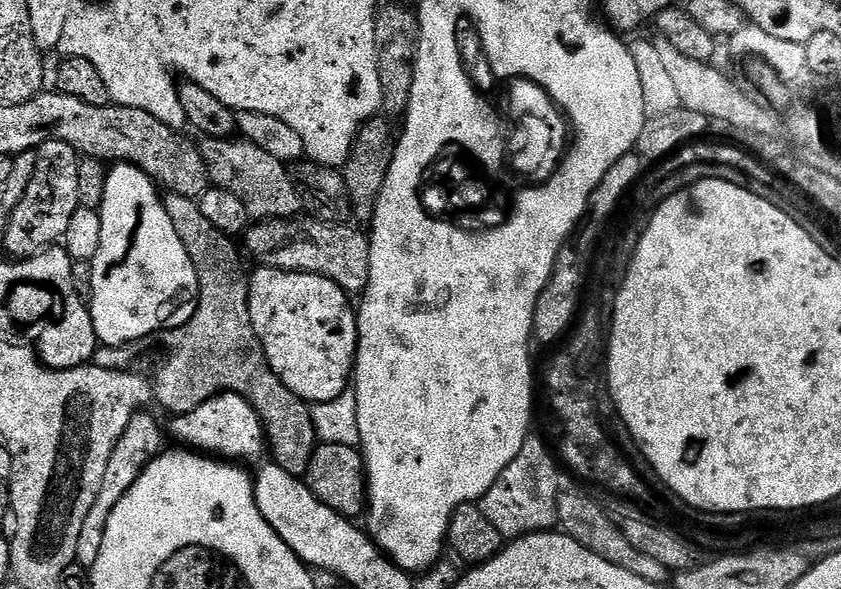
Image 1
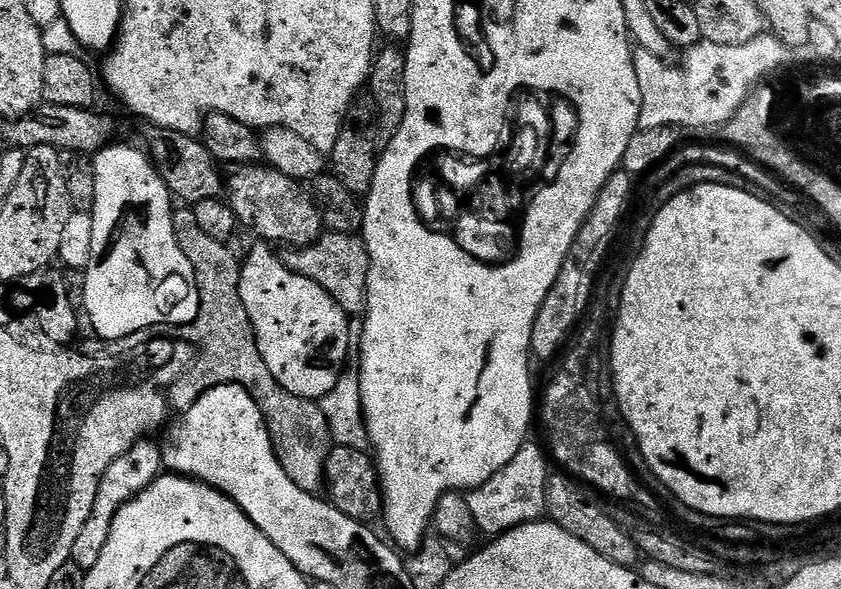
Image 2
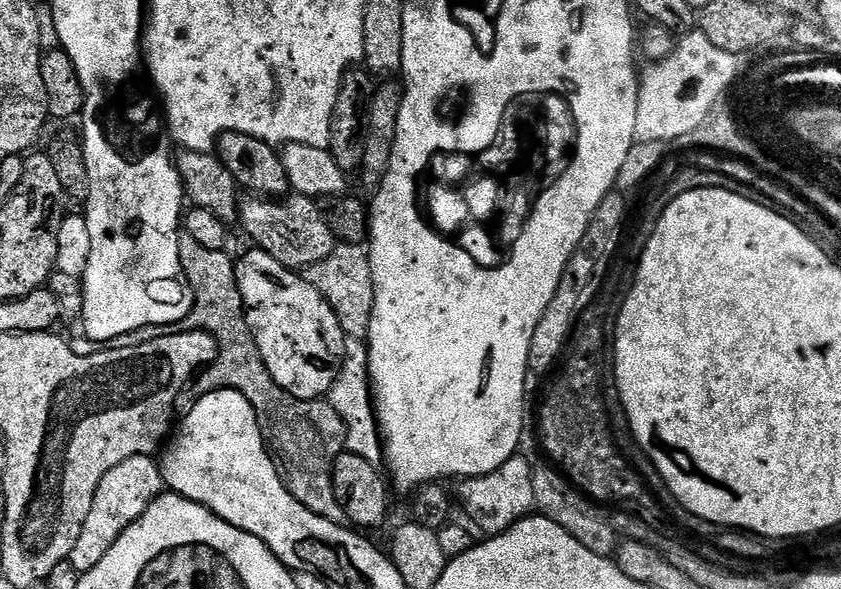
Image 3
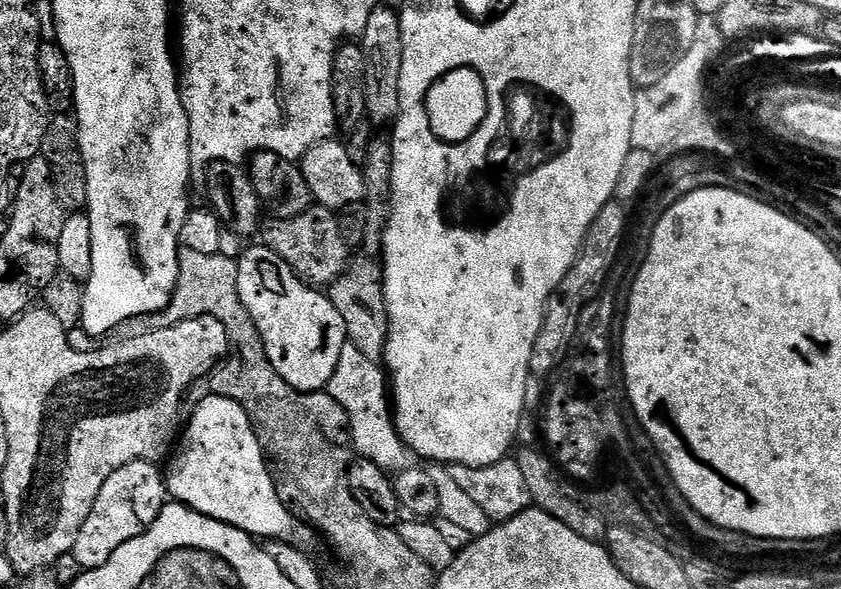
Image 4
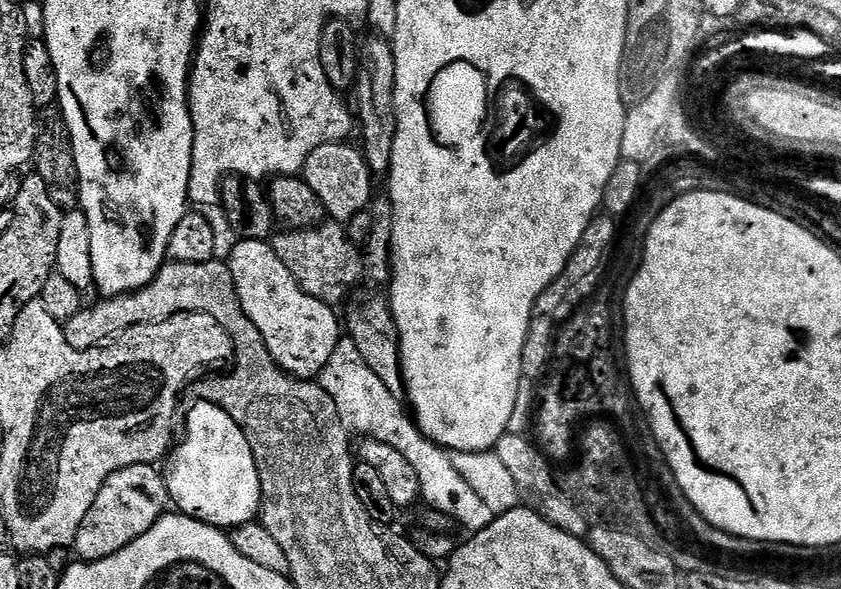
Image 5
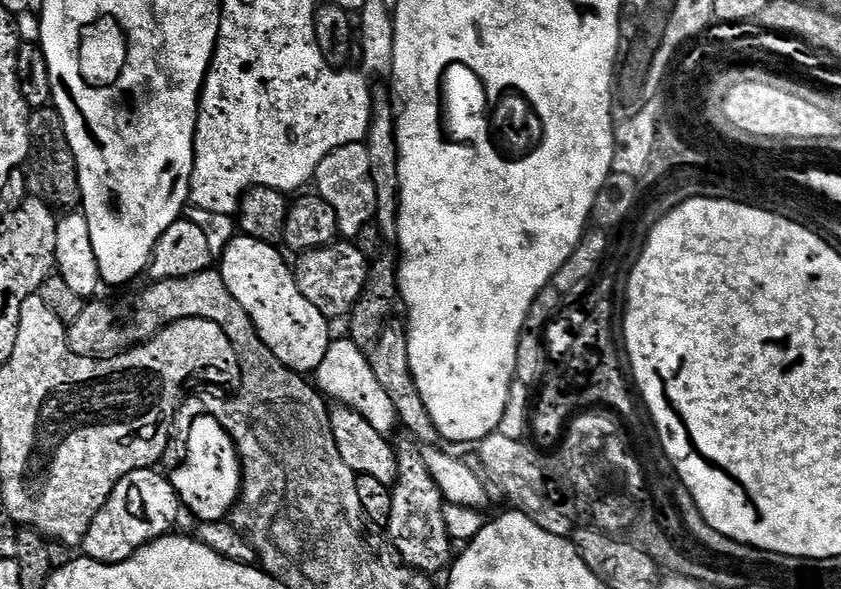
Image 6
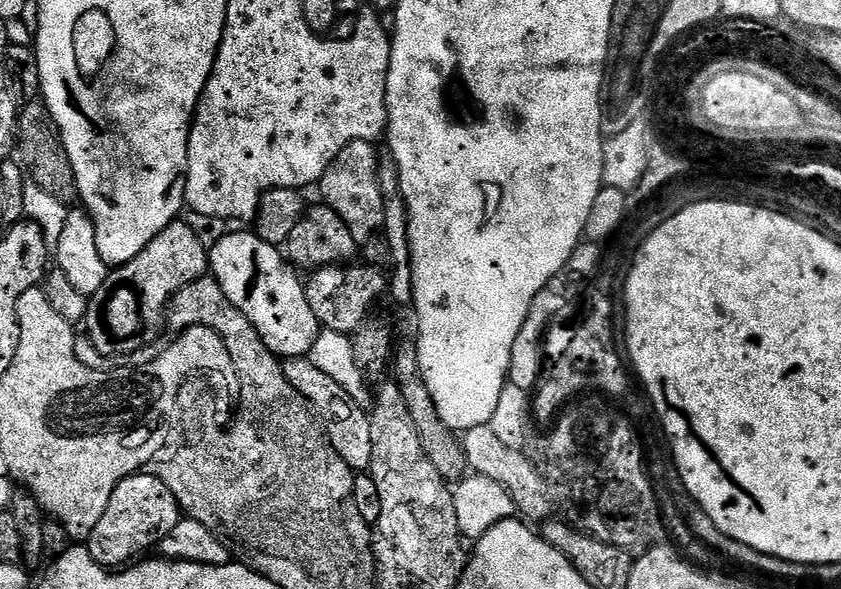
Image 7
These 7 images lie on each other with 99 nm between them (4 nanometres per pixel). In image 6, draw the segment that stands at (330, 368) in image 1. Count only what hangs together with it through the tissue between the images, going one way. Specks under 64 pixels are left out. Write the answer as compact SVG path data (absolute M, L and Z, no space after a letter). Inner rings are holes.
M243 234L236 237L224 248L224 257L219 257L218 271L226 282L230 294L238 298L242 310L250 314L262 342L270 346L274 358L290 370L301 374L315 373L326 358L326 350L332 345L334 333L328 329L329 317L313 306L298 290L296 273L280 257L281 249ZM220 264L220 265L219 265Z

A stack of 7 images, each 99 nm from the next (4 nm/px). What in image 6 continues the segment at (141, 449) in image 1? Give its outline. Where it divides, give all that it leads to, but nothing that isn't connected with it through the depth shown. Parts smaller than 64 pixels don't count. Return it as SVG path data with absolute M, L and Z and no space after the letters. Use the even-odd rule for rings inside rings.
M155 467L134 470L114 486L106 506L98 510L94 522L90 522L90 530L86 534L82 545L82 552L89 560L97 560L100 564L120 564L123 560L128 560L142 546L146 546L151 540L156 540L160 536L167 536L173 531L176 519L182 513L180 496L174 490L171 479L164 476Z

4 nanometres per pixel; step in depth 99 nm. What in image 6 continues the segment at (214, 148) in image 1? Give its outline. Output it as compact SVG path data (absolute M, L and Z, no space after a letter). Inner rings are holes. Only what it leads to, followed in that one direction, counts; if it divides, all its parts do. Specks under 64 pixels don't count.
M337 242L327 244L325 248L315 248L309 252L299 253L297 264L294 264L298 290L306 294L313 306L318 306L322 314L329 318L347 317L361 296L368 281L370 267L369 257L364 257L360 248L355 248L352 242Z

